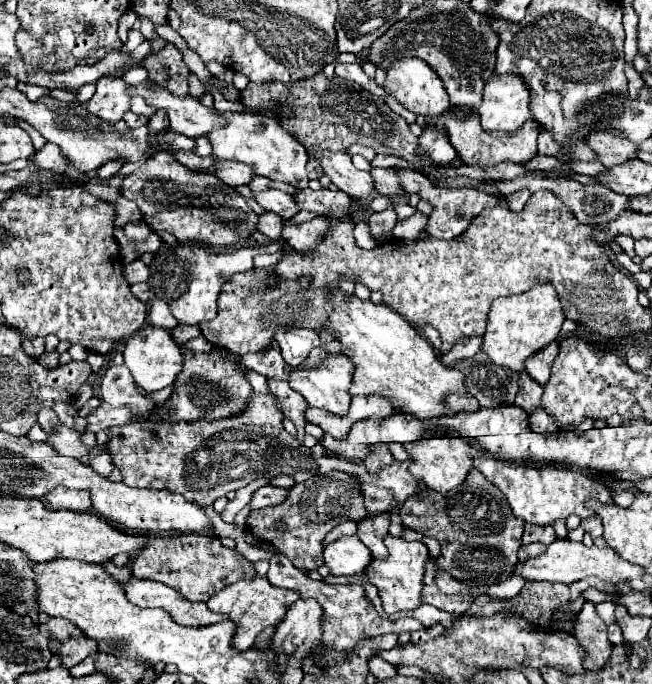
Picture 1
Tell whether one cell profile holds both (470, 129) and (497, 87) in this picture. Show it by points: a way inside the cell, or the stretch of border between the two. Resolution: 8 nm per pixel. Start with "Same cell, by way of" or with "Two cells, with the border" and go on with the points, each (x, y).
Two cells, with the border (477, 108), (482, 129), (486, 133), (491, 134), (513, 133), (518, 131), (531, 118)

